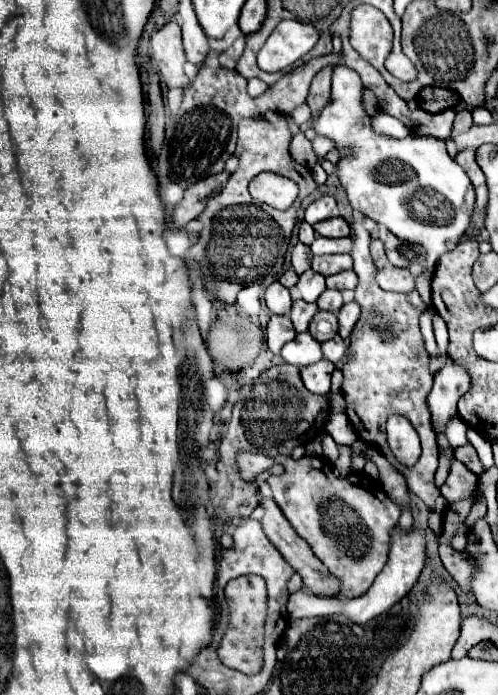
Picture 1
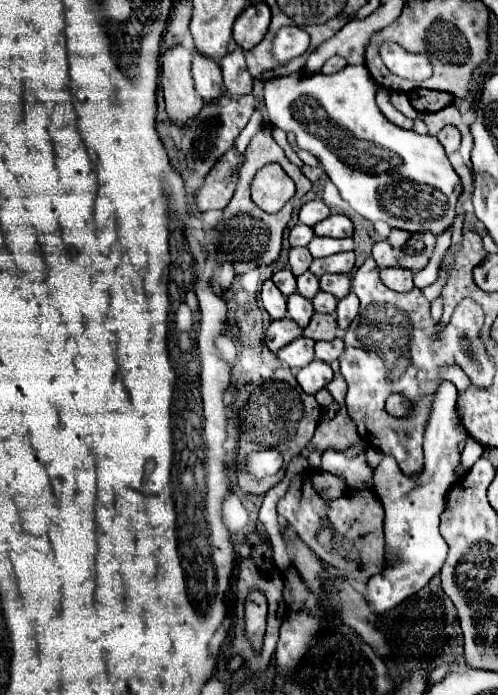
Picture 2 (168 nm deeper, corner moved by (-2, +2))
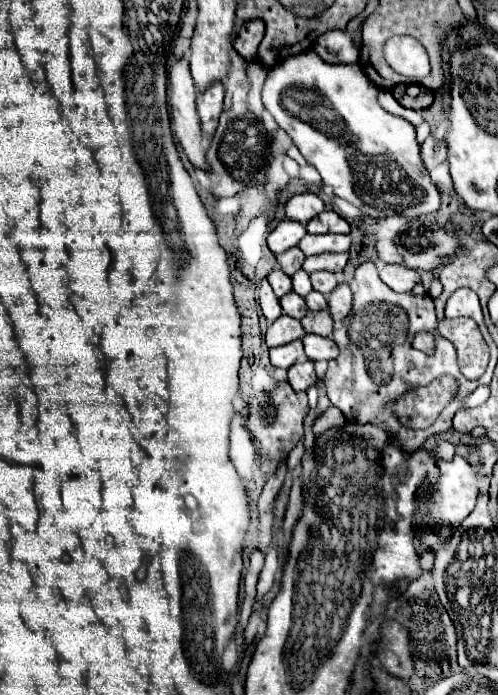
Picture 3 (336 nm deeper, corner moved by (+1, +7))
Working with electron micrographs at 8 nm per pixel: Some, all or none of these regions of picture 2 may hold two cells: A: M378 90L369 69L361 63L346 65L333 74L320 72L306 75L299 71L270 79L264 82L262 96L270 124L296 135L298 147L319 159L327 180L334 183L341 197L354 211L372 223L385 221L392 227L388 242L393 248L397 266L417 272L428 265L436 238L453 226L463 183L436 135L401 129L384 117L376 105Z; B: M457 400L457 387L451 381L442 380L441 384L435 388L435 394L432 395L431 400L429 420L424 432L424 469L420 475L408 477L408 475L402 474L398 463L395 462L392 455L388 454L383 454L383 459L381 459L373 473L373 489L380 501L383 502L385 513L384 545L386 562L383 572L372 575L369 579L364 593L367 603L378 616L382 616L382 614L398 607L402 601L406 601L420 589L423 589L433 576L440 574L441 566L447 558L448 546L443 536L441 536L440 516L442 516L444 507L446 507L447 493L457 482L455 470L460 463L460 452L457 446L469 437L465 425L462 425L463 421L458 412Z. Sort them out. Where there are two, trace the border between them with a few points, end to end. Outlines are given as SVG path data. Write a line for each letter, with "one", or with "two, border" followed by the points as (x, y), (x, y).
A: two, border (392, 228), (401, 228), (408, 232), (429, 231), (436, 237)
B: one

